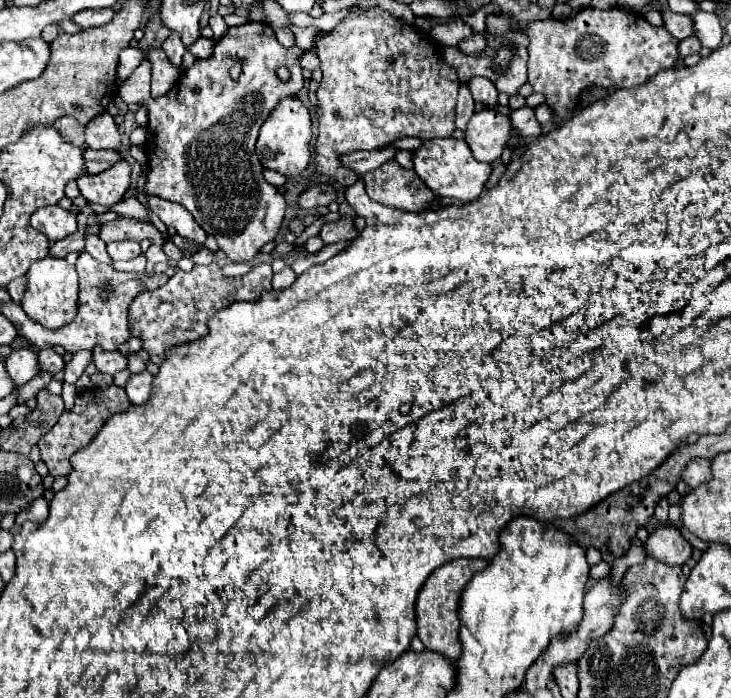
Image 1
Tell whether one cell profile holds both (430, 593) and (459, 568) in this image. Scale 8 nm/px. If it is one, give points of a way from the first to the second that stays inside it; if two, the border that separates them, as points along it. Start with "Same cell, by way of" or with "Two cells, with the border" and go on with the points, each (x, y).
Same cell, by way of (444, 574)

